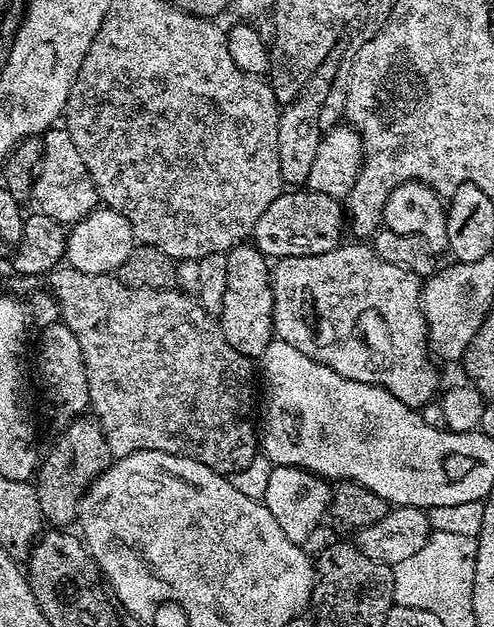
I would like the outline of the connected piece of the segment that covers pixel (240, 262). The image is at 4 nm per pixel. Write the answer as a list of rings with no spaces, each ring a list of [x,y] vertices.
[[[252,245],[234,247],[232,251],[228,252],[227,256],[227,289],[223,296],[222,311],[219,316],[221,332],[223,337],[227,337],[227,345],[231,345],[231,349],[235,349],[235,353],[239,353],[251,361],[257,361],[260,360],[263,349],[267,349],[267,345],[271,345],[271,341],[275,338],[273,334],[271,263],[259,248]]]

